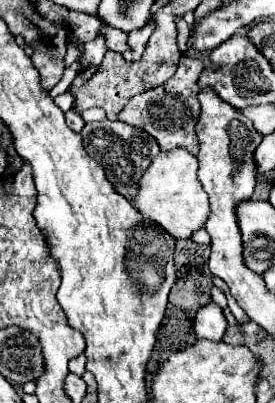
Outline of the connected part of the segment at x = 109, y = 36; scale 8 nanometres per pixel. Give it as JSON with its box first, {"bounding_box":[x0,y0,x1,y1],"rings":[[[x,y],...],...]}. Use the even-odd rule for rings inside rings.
{"bounding_box":[98,26,128,52],"rings":[[[102,26],[98,30],[98,36],[102,36],[106,40],[106,48],[112,50],[112,52],[128,50],[128,44],[126,44],[128,34],[124,34],[122,30],[116,30],[116,28],[110,28],[110,26]]]}

